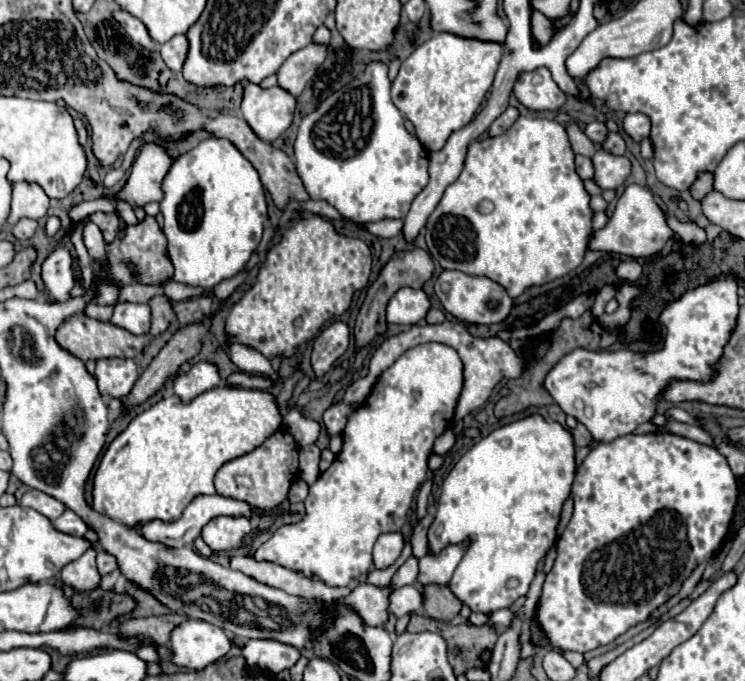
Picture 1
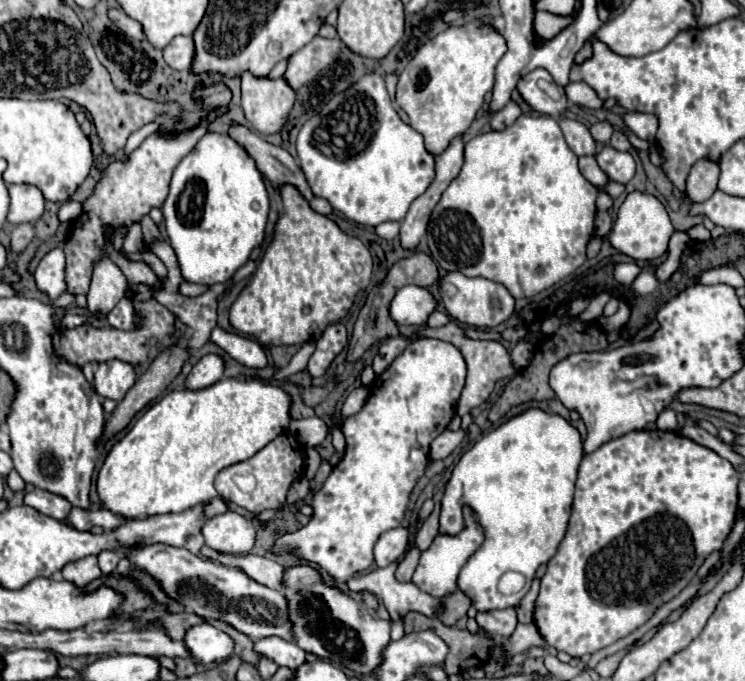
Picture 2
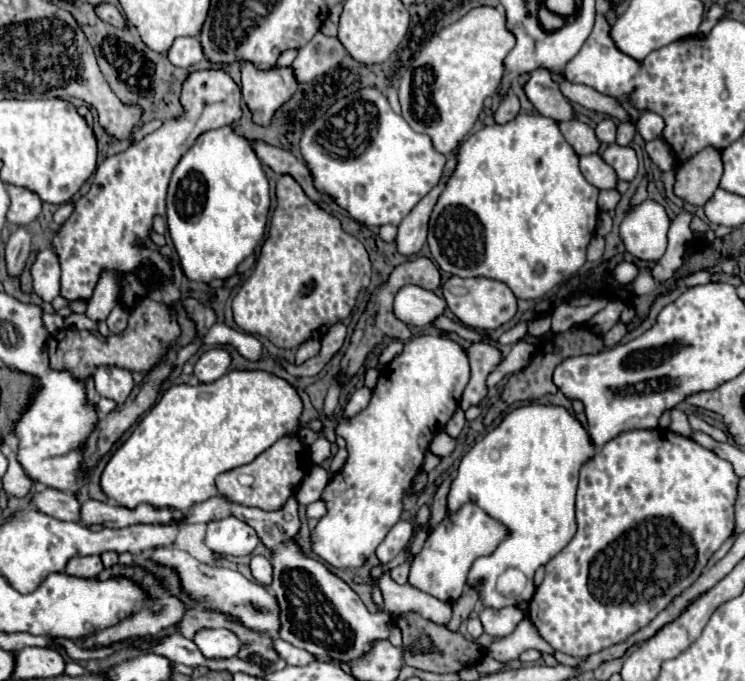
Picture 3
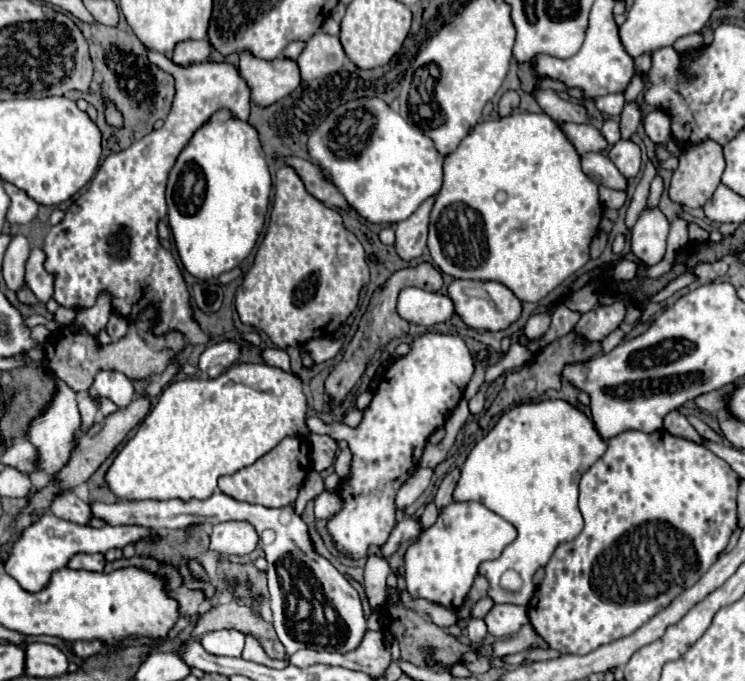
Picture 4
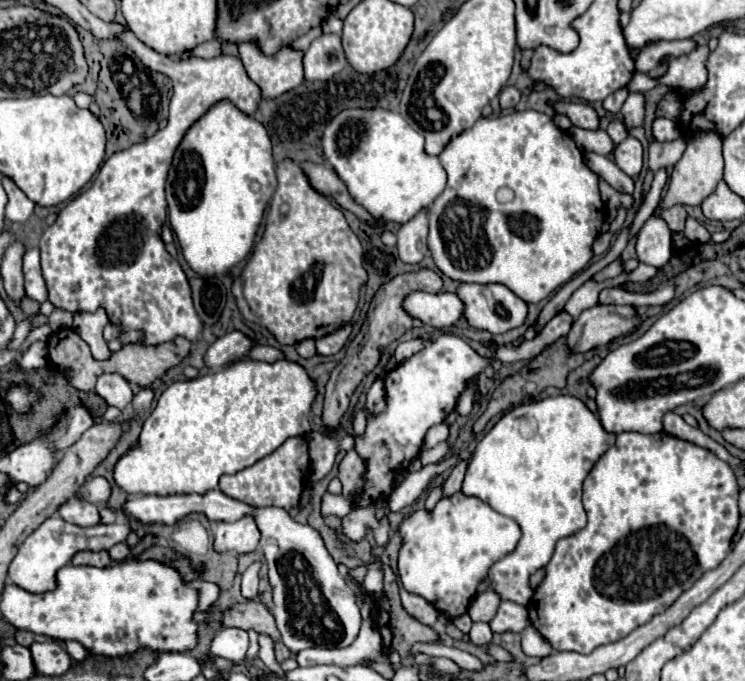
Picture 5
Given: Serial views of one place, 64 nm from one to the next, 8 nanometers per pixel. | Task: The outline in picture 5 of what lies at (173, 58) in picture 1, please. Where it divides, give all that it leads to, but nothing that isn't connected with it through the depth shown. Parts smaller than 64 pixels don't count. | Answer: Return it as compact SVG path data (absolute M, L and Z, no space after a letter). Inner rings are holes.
M214 38L214 40L208 40L204 44L198 44L196 48L192 48L192 52L182 52L180 58L190 58L190 56L196 56L196 58L216 58L220 54L220 40Z

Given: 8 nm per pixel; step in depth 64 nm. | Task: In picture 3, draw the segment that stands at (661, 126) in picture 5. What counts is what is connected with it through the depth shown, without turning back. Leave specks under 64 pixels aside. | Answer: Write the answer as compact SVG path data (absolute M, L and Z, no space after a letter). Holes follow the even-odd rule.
M644 112L638 120L633 120L636 130L644 140L656 140L662 138L664 120L656 112Z

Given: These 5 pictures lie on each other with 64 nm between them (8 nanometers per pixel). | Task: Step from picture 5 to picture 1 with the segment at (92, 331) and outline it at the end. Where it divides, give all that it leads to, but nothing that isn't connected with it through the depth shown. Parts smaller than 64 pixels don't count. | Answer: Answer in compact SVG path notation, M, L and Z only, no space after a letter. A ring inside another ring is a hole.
M88 222L82 230L82 240L84 240L84 246L90 250L90 256L104 262L104 238L102 238L102 232L100 228L94 224L94 222ZM100 284L98 286L98 296L94 302L98 304L114 304L118 298L118 286L116 284Z

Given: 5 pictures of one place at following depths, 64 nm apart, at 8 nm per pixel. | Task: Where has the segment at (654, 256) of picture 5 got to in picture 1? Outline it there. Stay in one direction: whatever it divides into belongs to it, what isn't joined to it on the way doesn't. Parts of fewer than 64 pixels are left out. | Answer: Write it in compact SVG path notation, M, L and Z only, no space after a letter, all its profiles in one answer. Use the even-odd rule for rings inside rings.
M628 184L622 196L618 198L616 210L608 220L608 224L592 232L592 236L588 238L588 250L616 252L632 258L648 258L658 254L670 236L674 236L674 232L668 228L664 214L656 204L654 196L650 194L650 190L638 184Z

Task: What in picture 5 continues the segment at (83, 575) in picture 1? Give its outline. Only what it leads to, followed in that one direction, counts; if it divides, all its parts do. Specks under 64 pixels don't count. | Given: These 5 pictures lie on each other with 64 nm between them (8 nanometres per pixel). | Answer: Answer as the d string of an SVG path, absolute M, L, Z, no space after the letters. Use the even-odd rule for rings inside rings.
M78 552L74 558L72 558L72 564L74 566L82 566L82 564L88 564L88 566L96 566L96 568L104 568L104 566L110 566L112 560L108 556L108 552Z

